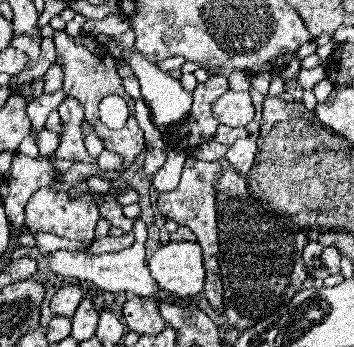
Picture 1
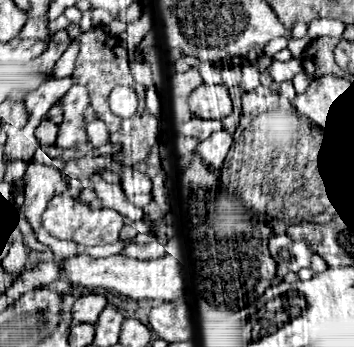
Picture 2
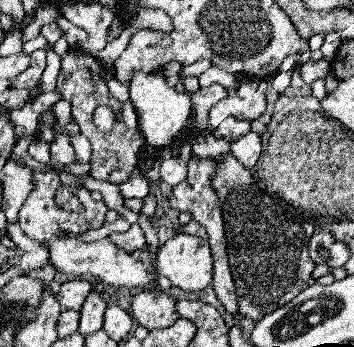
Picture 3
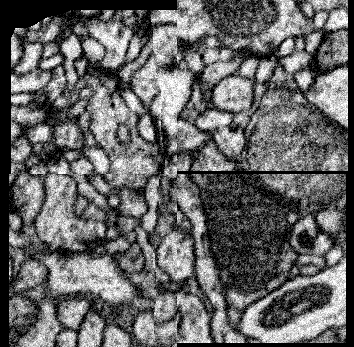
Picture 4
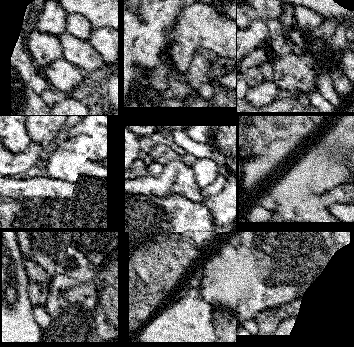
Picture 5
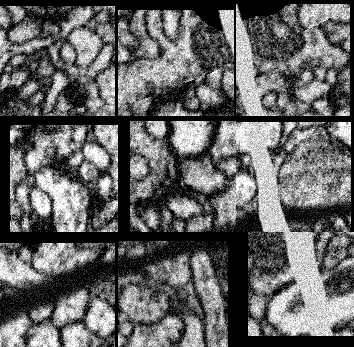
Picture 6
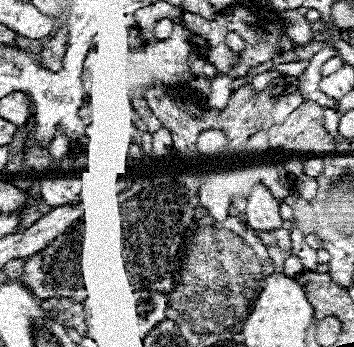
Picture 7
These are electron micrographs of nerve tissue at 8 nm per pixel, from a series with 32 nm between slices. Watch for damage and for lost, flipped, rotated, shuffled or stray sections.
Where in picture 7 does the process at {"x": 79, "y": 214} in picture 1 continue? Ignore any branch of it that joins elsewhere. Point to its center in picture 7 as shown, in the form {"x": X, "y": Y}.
{"x": 168, "y": 61}

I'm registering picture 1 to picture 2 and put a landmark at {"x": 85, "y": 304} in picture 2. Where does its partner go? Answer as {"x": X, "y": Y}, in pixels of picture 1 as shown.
{"x": 62, "y": 297}

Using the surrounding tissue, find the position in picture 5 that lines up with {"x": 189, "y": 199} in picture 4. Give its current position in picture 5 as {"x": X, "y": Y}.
{"x": 154, "y": 187}

